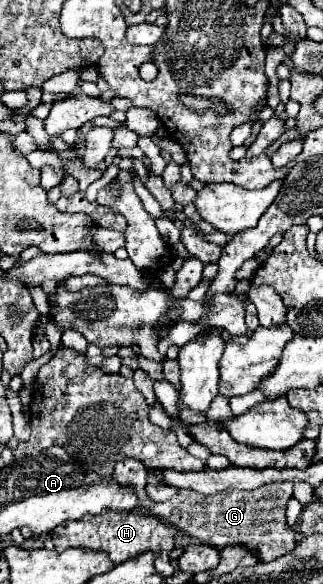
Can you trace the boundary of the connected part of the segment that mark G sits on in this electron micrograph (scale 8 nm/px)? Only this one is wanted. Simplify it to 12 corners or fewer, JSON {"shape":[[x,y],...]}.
{"shape":[[117,462],[141,510],[219,550],[245,544],[267,563],[293,550],[291,482],[153,504],[143,462]]}

